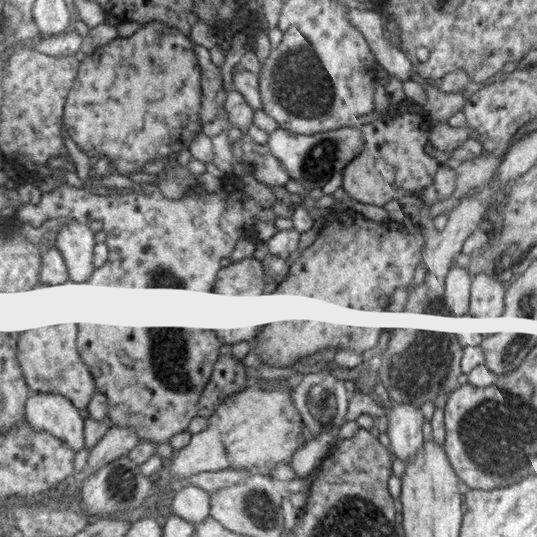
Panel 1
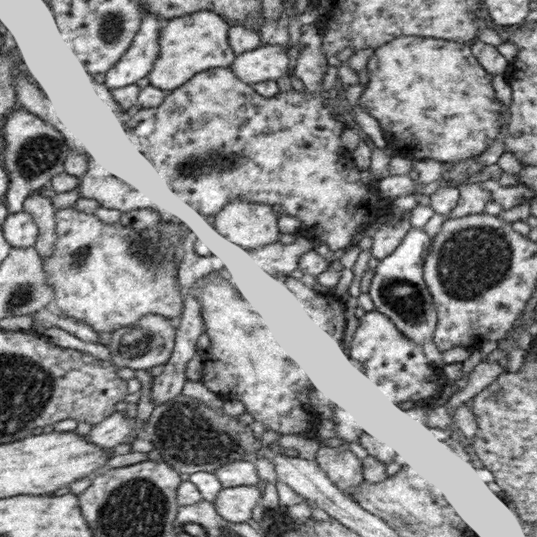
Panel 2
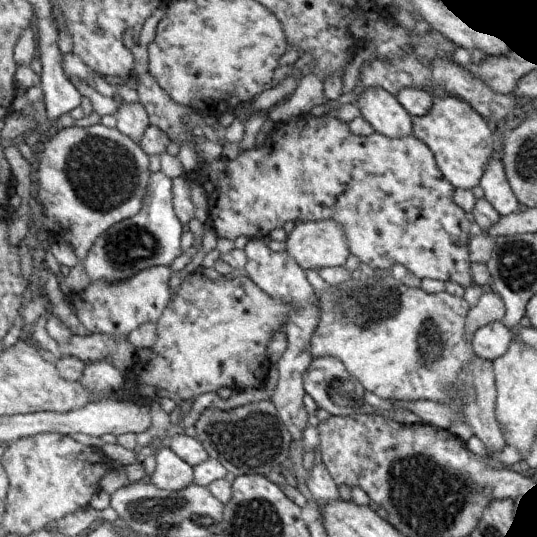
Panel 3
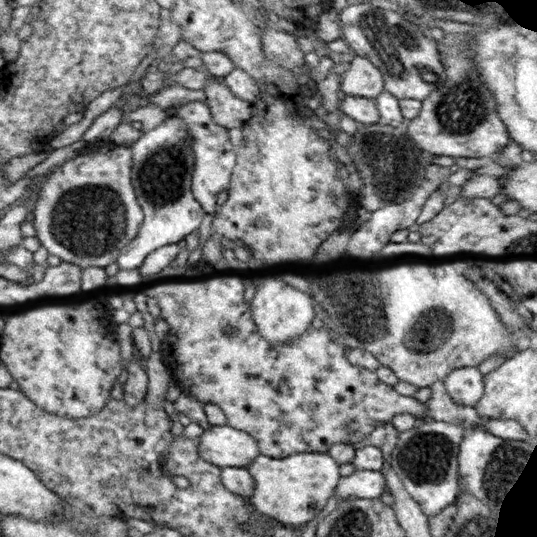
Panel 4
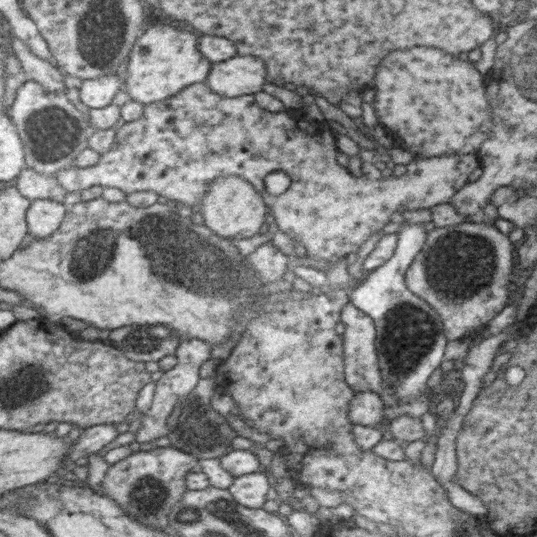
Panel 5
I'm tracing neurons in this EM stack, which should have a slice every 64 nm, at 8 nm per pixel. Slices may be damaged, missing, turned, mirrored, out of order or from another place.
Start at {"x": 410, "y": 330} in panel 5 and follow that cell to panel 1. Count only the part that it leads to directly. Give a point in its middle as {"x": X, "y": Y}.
{"x": 313, "y": 158}

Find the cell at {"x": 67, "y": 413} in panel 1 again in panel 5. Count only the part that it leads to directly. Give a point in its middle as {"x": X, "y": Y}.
{"x": 96, "y": 93}

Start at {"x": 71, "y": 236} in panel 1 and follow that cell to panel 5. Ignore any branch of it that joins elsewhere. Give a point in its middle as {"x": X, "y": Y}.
{"x": 239, "y": 76}

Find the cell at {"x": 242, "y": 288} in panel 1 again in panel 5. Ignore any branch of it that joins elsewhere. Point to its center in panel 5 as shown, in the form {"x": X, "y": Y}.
{"x": 231, "y": 207}

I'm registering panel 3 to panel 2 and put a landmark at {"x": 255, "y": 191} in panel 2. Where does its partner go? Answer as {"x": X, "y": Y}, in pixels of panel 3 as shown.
{"x": 321, "y": 217}

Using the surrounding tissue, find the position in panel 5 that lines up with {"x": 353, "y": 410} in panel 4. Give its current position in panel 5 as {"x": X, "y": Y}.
{"x": 136, "y": 153}

